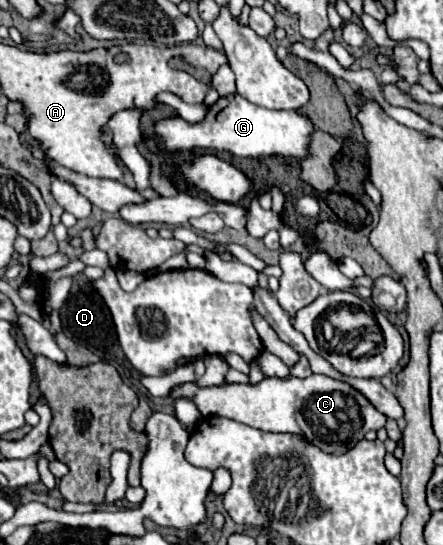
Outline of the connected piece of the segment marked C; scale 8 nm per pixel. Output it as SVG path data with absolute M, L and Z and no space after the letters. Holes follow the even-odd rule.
M310 374L306 378L266 376L258 384L224 382L218 386L198 386L196 382L184 382L170 390L170 398L192 400L206 418L226 416L266 432L304 434L304 438L324 452L336 454L352 448L368 430L380 430L386 424L386 416L378 412L354 386L326 374ZM290 418L298 422L300 430L290 430Z

